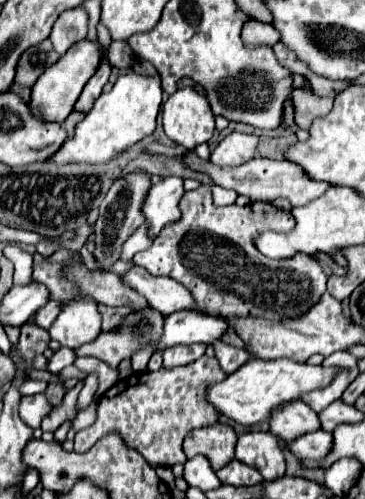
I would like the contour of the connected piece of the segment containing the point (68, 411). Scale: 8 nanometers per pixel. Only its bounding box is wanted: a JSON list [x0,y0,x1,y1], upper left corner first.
[42,380,84,433]

